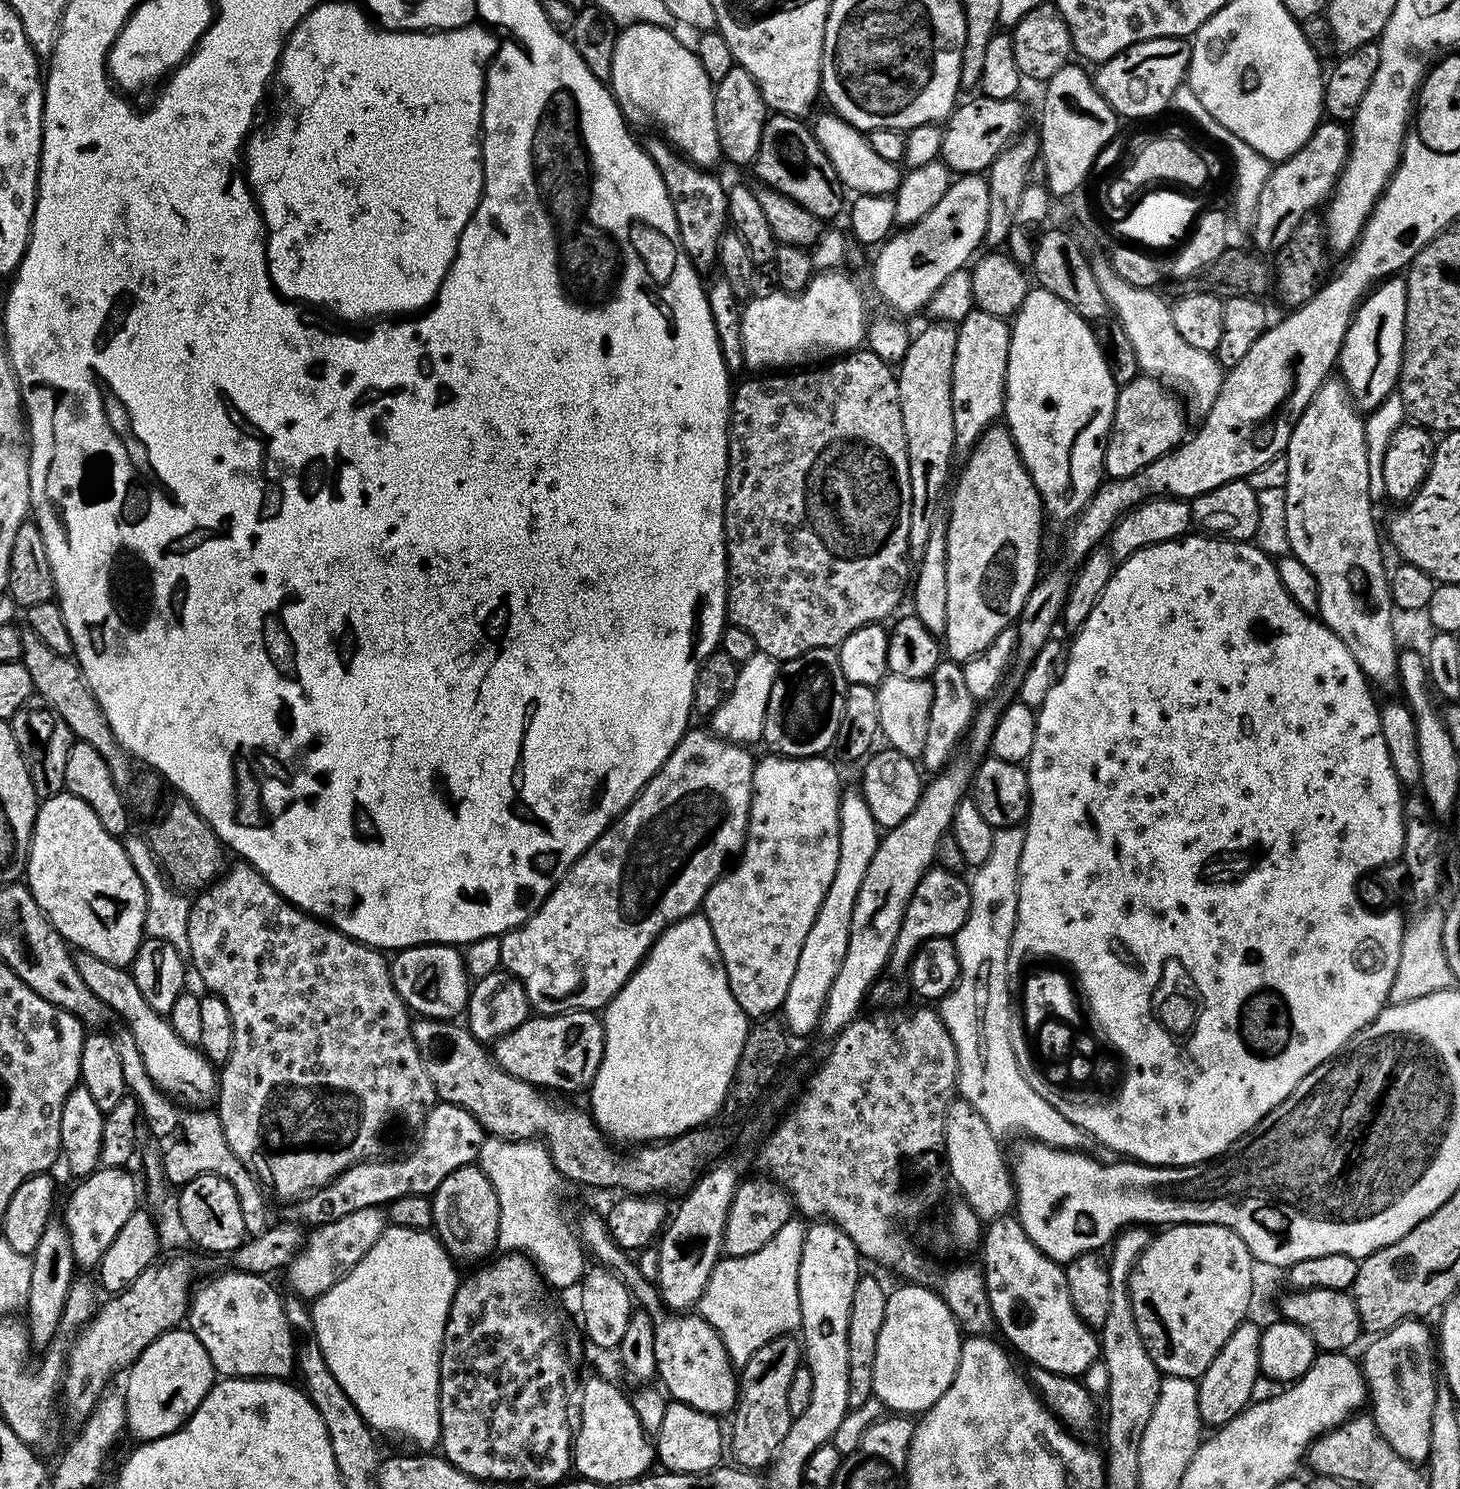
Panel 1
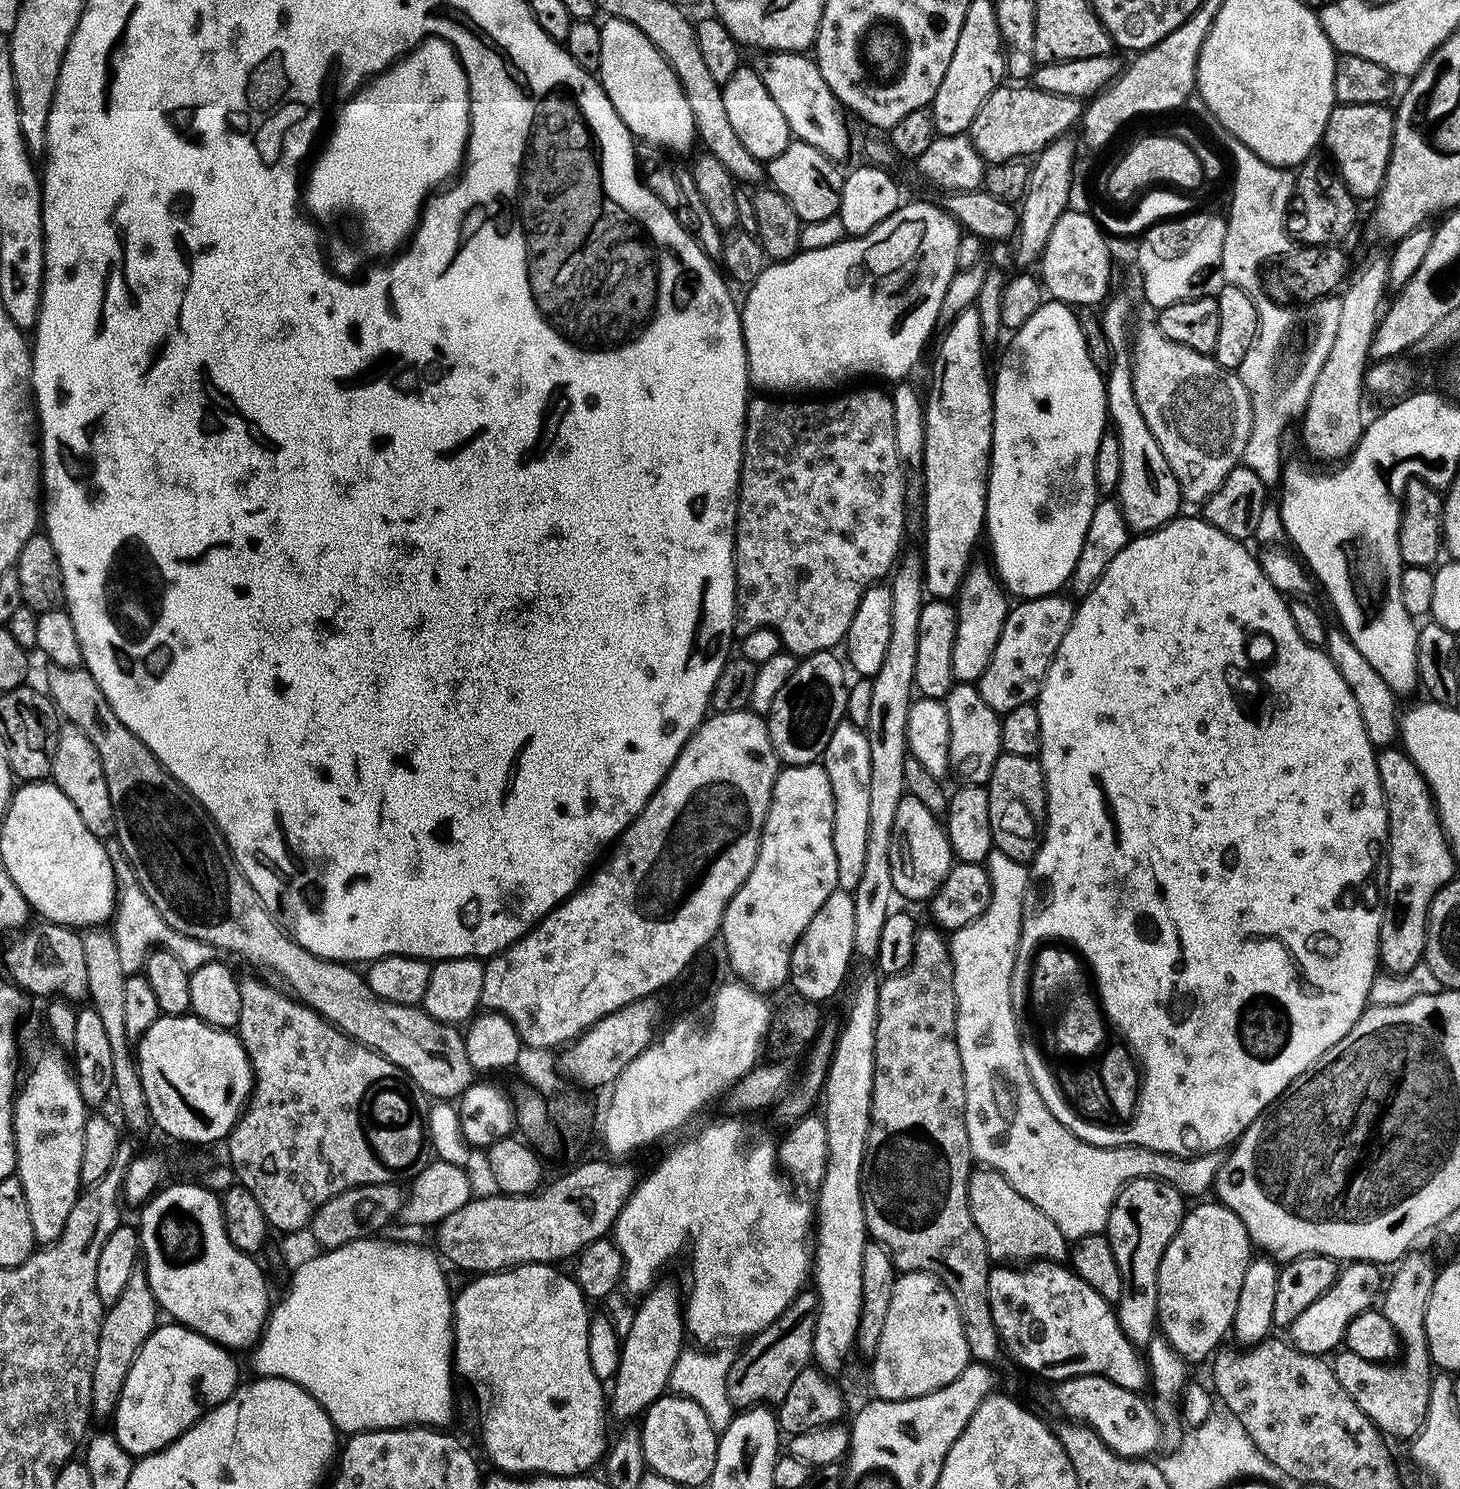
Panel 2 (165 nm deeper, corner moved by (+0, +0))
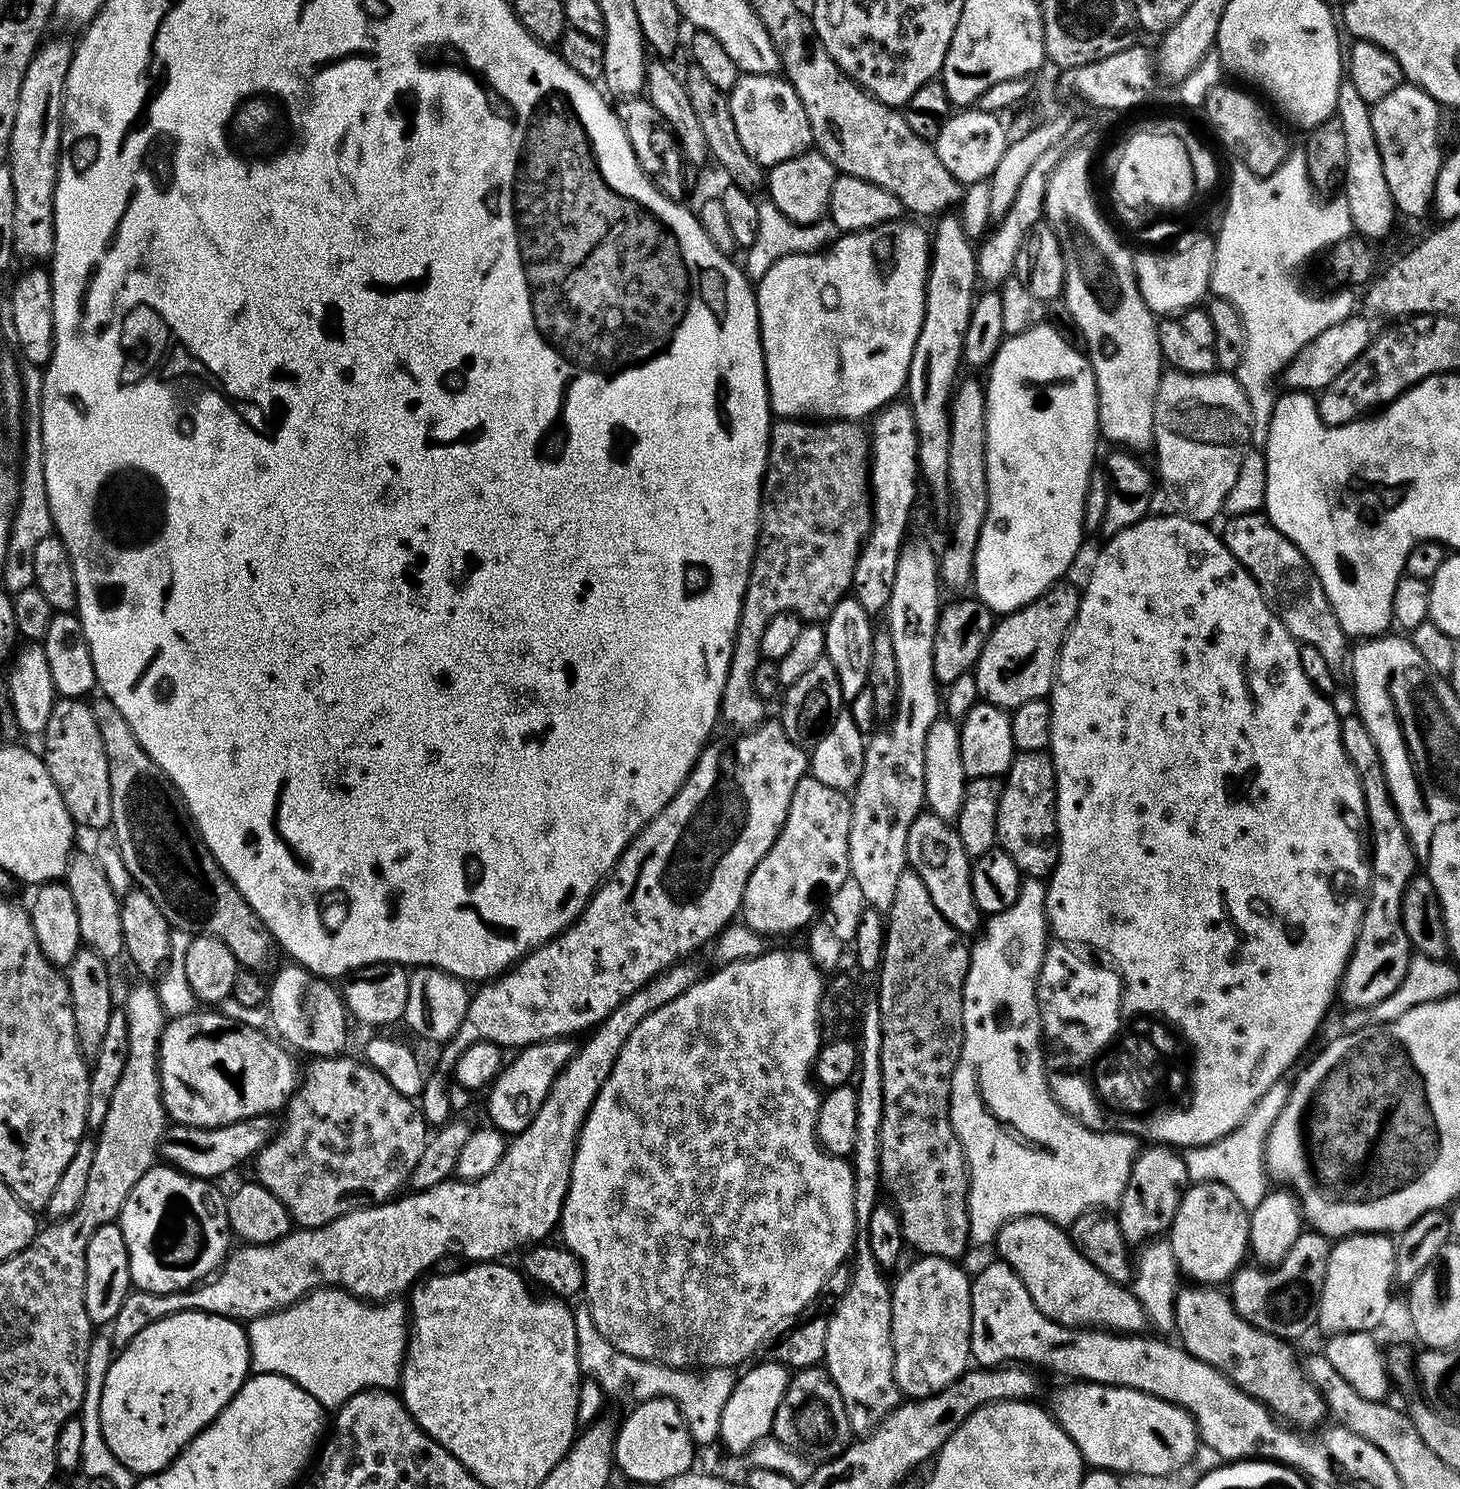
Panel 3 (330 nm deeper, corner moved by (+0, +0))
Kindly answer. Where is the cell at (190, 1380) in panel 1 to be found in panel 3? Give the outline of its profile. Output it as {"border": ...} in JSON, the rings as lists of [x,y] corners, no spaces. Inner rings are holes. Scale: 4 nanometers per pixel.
{"border":[[[176,1312],[154,1322],[154,1326],[146,1326],[138,1338],[119,1349],[109,1366],[102,1390],[101,1430],[107,1441],[114,1441],[117,1459],[132,1473],[163,1472],[234,1399],[249,1375],[248,1333],[237,1321],[224,1316],[211,1316],[209,1312]]]}

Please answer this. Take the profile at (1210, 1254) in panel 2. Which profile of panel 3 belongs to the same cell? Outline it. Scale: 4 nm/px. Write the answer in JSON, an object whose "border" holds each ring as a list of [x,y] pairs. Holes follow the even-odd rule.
{"border":[[[1192,1184],[1191,1187],[1187,1189],[1184,1193],[1184,1197],[1180,1199],[1180,1205],[1178,1206],[1178,1214],[1174,1218],[1170,1231],[1167,1233],[1166,1239],[1169,1244],[1171,1244],[1174,1250],[1174,1258],[1176,1259],[1176,1264],[1180,1267],[1181,1273],[1185,1277],[1188,1276],[1189,1281],[1195,1282],[1200,1286],[1224,1286],[1231,1281],[1232,1277],[1236,1275],[1238,1269],[1245,1263],[1244,1255],[1247,1257],[1249,1255],[1250,1249],[1248,1246],[1248,1235],[1250,1234],[1250,1222],[1248,1221],[1250,1212],[1249,1209],[1242,1206],[1242,1202],[1238,1202],[1238,1198],[1234,1198],[1234,1194],[1230,1194],[1230,1190],[1226,1190],[1226,1186],[1221,1184]]]}

